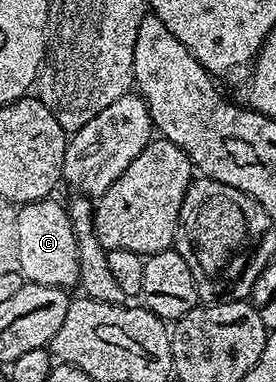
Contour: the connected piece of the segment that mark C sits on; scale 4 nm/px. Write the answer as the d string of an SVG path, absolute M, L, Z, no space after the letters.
M53 197L17 207L17 239L20 244L20 273L28 282L72 288L78 286L80 260L69 209Z

